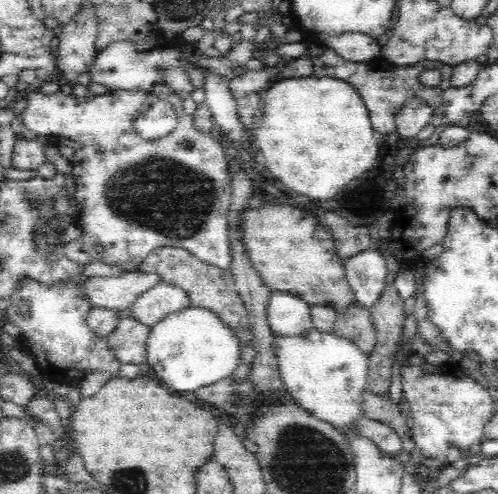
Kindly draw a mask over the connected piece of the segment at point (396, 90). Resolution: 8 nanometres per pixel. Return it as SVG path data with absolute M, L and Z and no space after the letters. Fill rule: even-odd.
M325 47L315 48L310 52L310 56L314 58L314 70L312 70L312 74L314 74L315 77L334 77L335 79L346 81L357 89L358 94L360 94L368 109L372 128L375 132L379 132L382 137L394 132L396 115L400 113L405 102L410 97L416 96L420 98L420 100L423 100L423 102L428 103L428 105L432 107L432 110L436 110L436 108L442 104L443 92L451 87L453 66L440 61L423 60L415 65L404 67L394 66L393 69L389 71L372 68L372 66L369 66L367 63L355 63L346 60L332 49ZM430 68L438 69L441 74L440 84L434 87L428 87L418 79L421 72Z

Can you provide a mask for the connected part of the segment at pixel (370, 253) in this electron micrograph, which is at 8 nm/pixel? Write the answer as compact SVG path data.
M367 249L353 258L342 260L344 272L355 300L362 307L372 309L386 286L386 259L380 251Z

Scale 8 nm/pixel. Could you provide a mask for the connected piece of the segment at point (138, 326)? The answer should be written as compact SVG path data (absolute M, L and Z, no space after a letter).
M136 319L120 320L118 328L107 336L110 350L121 364L142 364L146 362L146 343L150 327Z

